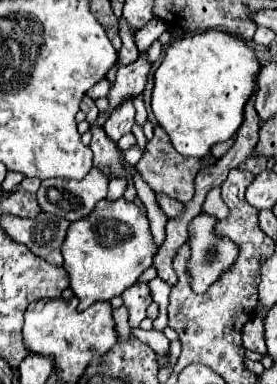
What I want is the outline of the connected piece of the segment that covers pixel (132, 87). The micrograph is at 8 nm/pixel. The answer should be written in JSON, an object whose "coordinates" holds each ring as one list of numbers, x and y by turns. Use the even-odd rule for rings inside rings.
{"coordinates":[[142,53,136,63,130,63,130,67,120,67,116,71,116,79,108,91,108,97,106,97,108,111,100,113,98,117,108,117,112,113,112,109,116,109,120,103,140,95,144,91,148,71,150,71,150,63,146,61,146,53]]}

